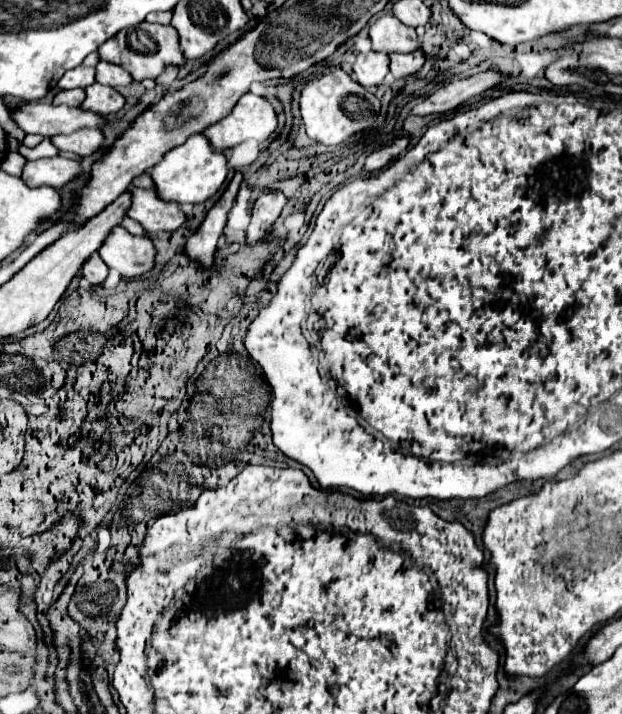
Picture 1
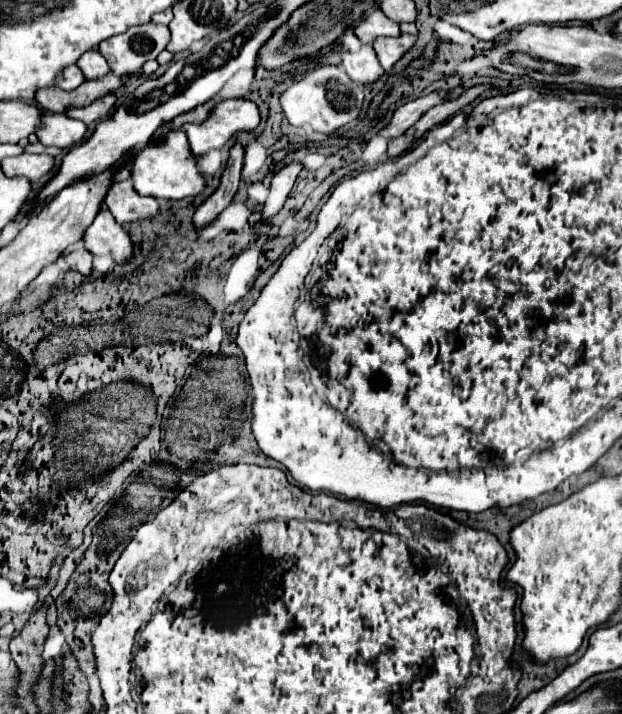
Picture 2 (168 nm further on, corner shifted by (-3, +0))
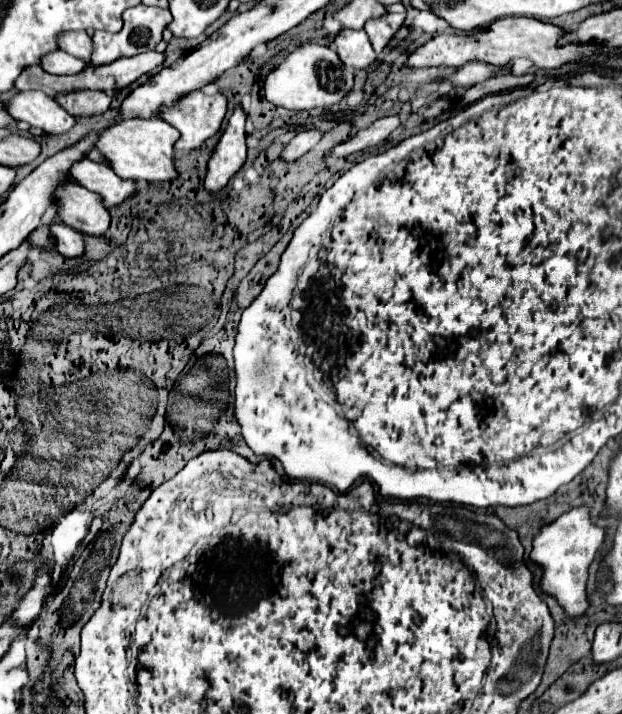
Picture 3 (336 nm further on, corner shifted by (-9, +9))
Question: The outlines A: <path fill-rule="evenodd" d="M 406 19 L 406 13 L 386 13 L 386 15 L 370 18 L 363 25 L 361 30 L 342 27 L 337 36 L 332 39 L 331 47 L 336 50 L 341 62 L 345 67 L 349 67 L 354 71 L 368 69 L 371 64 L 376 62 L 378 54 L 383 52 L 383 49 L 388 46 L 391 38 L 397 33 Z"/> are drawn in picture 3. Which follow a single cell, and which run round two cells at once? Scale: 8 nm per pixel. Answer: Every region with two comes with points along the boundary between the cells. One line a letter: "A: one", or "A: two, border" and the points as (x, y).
A: two, border (362, 28), (373, 51), (377, 55)

